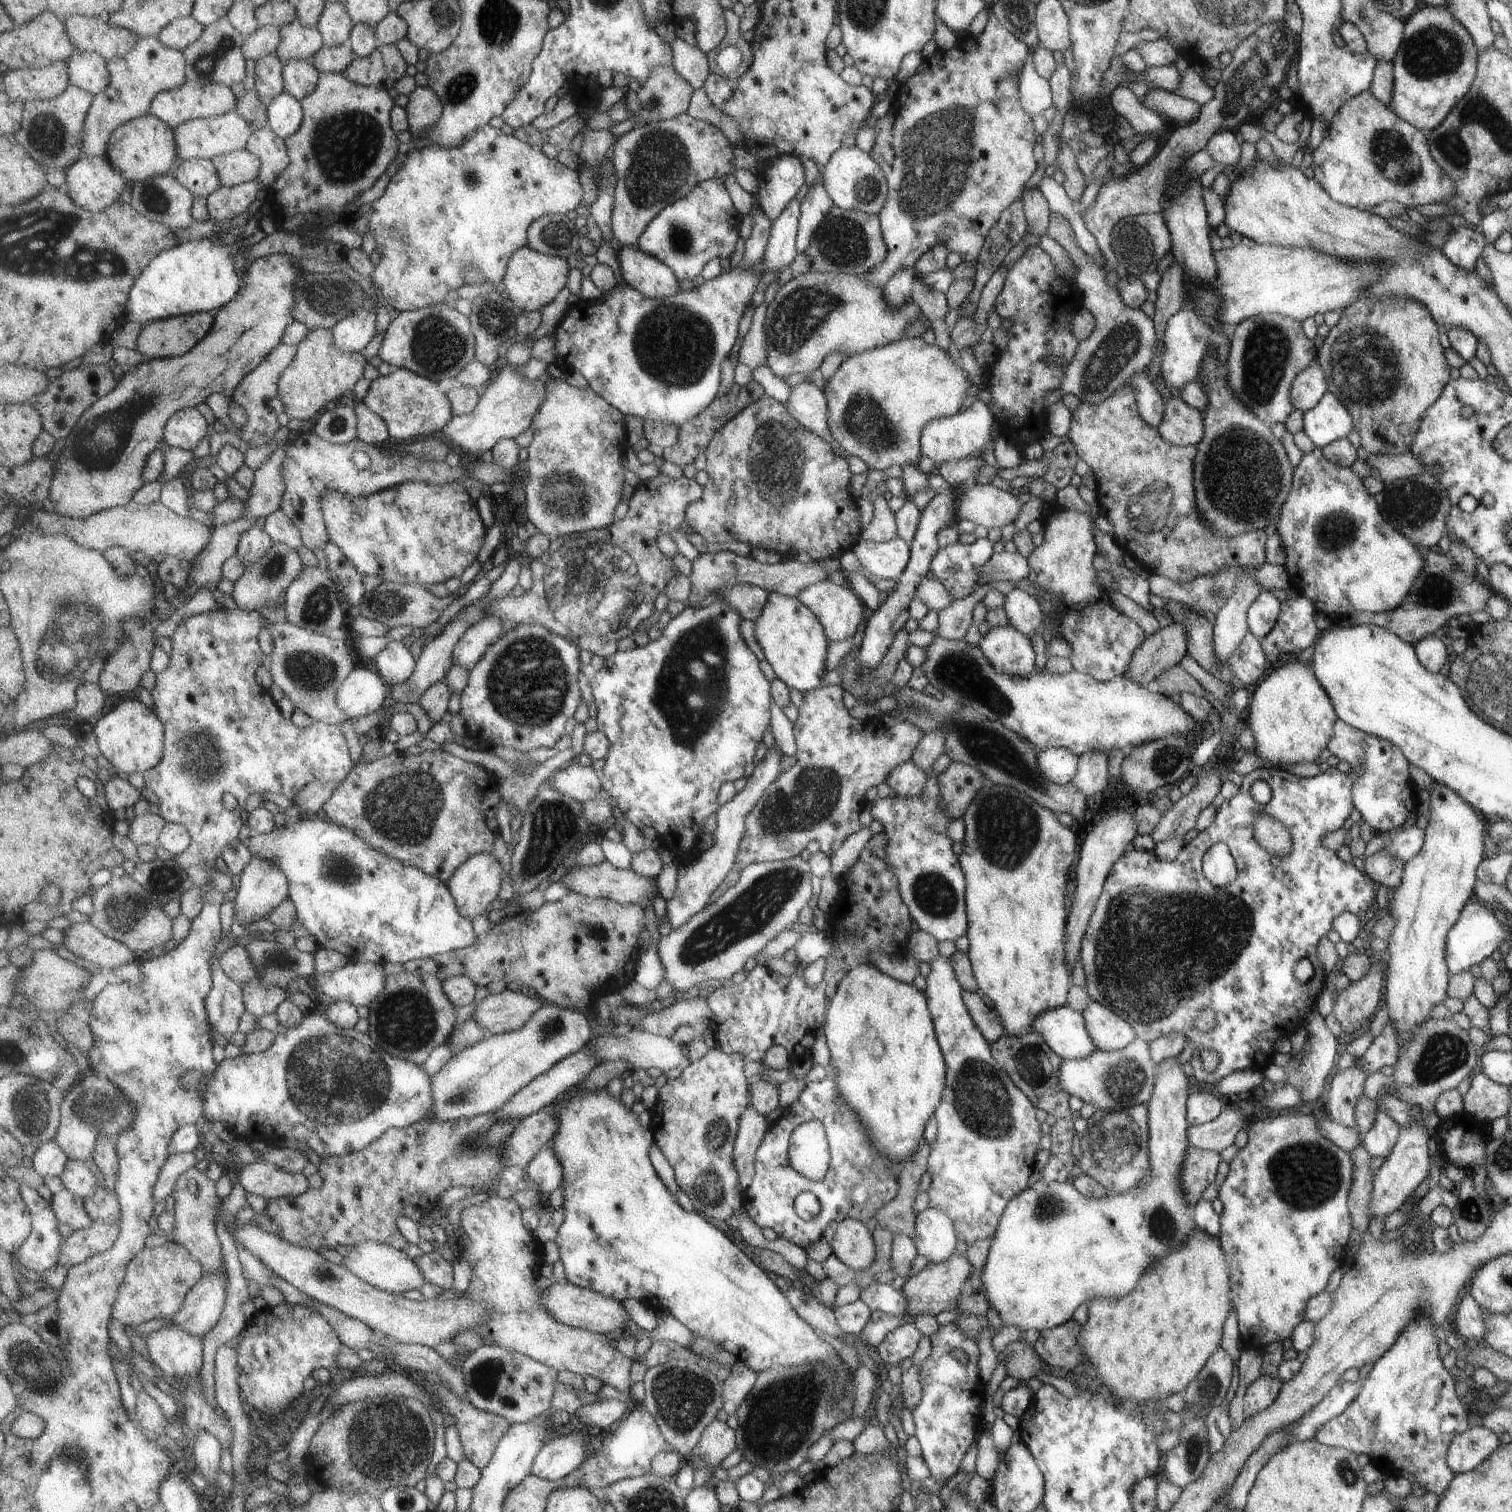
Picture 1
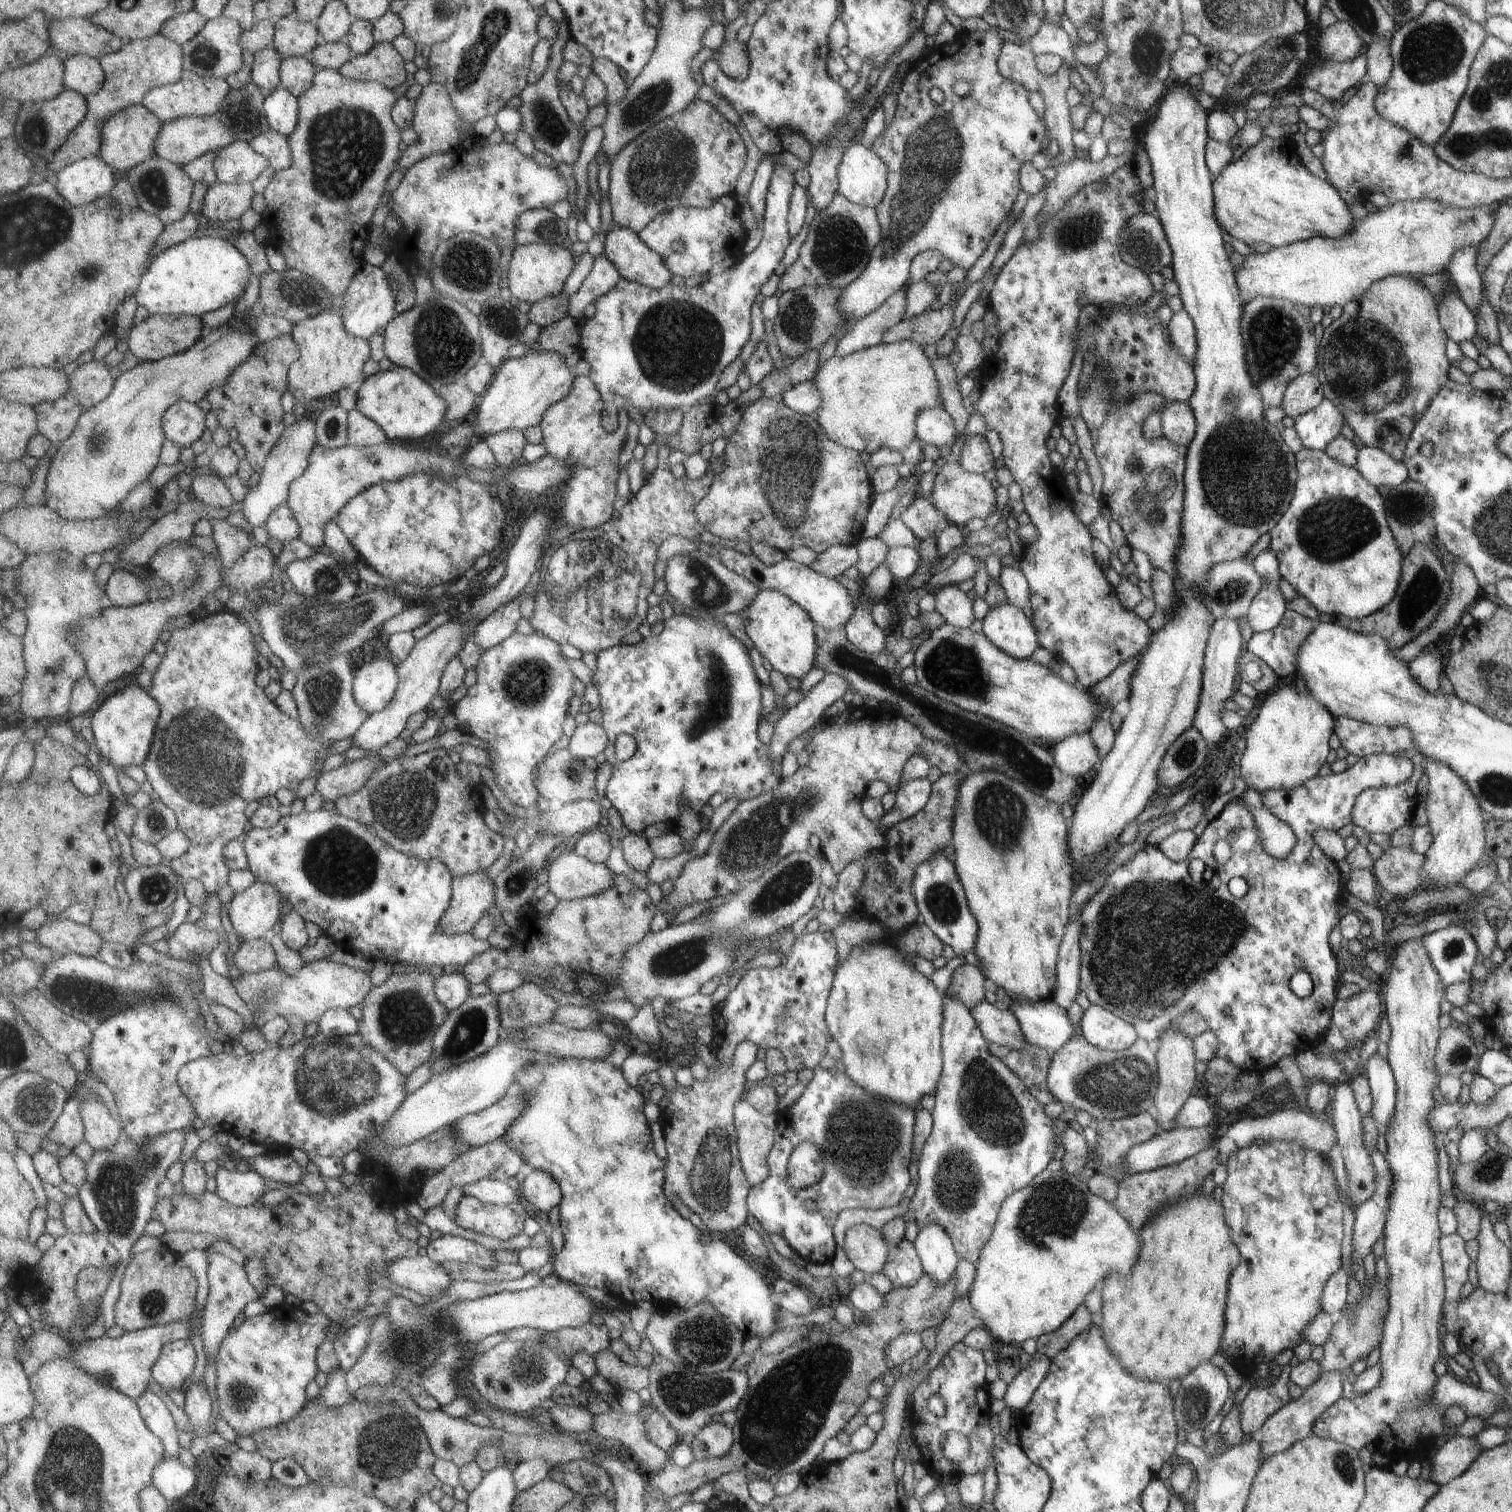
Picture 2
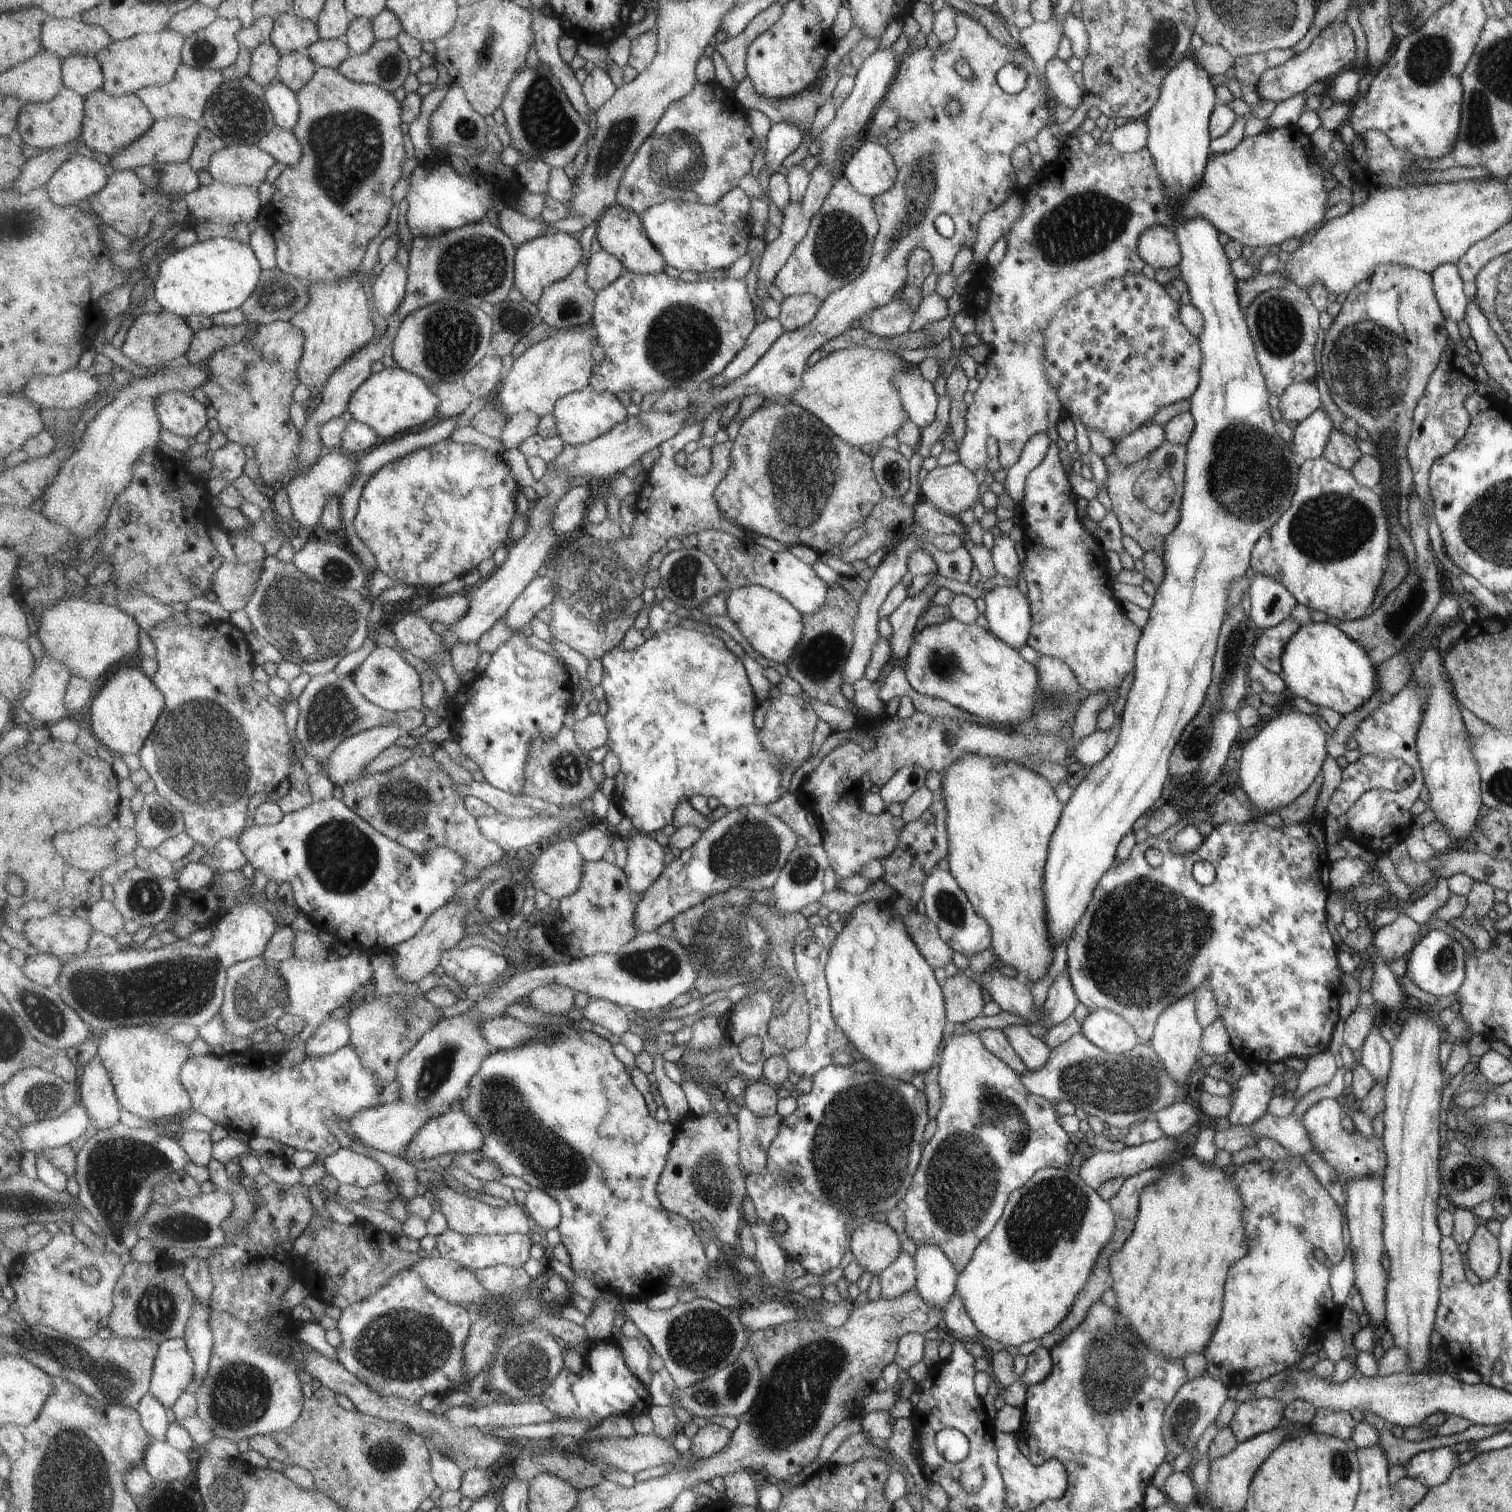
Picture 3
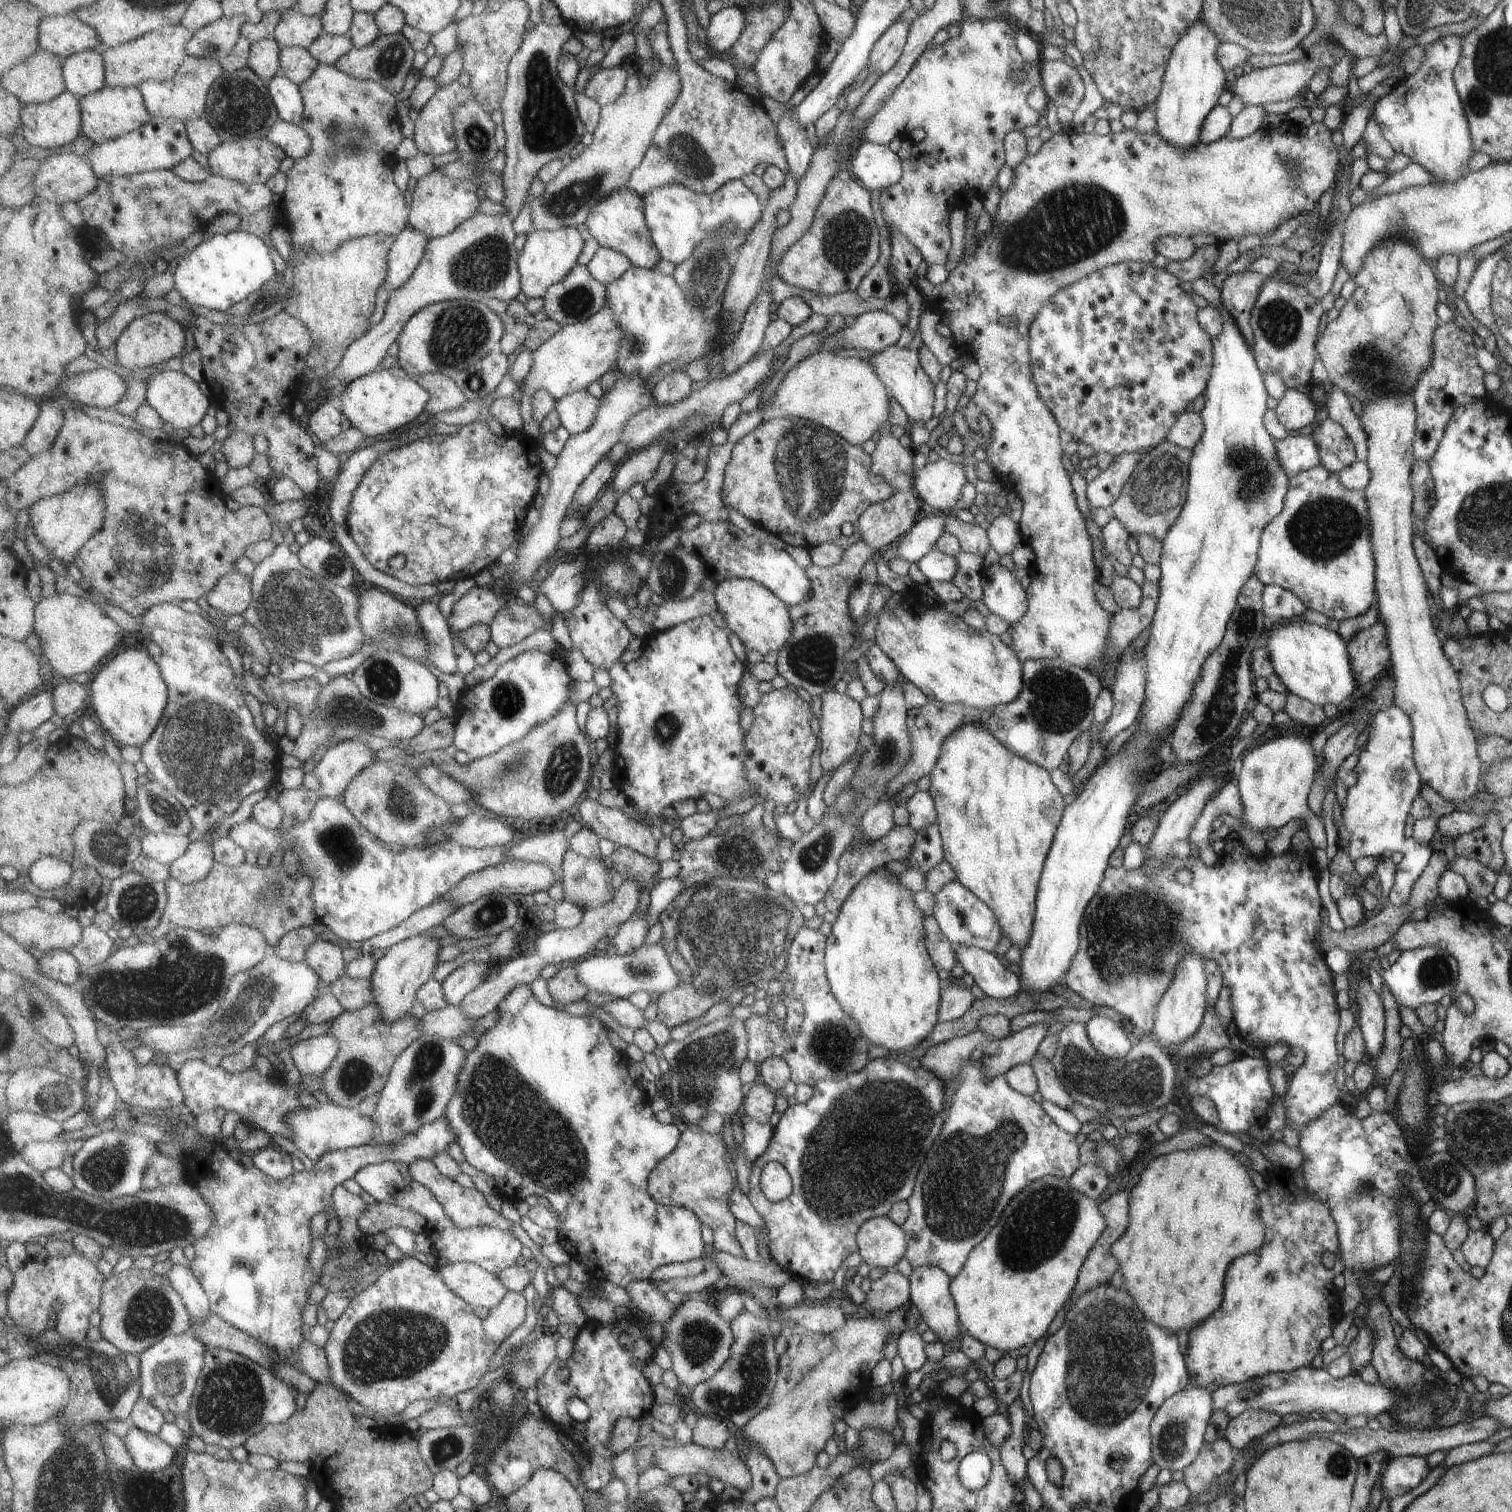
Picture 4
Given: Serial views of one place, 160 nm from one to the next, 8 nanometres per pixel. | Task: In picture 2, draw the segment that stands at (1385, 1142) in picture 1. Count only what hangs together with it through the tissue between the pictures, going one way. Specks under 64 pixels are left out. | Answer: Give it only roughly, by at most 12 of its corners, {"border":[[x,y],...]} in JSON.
{"border":[[1374,1053],[1366,1062],[1378,1134],[1385,1134],[1395,1104],[1389,1063]]}

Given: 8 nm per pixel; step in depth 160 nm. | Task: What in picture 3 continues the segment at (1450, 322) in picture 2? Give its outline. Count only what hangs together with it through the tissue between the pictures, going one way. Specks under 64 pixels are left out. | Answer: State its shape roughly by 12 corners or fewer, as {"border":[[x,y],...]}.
{"border":[[1456,263],[1430,272],[1443,314],[1464,318],[1467,290]]}

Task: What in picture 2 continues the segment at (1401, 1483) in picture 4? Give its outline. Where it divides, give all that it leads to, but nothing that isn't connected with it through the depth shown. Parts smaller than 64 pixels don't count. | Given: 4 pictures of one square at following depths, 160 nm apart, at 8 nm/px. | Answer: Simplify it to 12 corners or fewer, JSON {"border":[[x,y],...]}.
{"border":[[1451,1436],[1431,1457],[1440,1486],[1467,1470],[1480,1452],[1475,1436]]}

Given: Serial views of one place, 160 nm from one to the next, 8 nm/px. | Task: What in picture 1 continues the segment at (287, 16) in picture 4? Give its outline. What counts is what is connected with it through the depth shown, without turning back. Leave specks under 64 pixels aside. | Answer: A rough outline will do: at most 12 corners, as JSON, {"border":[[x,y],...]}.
{"border":[[297,18],[280,27],[284,63],[308,59],[324,46],[318,27]]}

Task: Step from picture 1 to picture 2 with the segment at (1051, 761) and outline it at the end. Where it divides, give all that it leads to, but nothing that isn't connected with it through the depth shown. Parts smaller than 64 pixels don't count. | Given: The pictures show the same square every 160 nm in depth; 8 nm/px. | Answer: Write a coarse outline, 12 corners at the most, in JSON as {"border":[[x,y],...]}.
{"border":[[1088,733],[1064,736],[1049,750],[1075,778],[1100,761]]}

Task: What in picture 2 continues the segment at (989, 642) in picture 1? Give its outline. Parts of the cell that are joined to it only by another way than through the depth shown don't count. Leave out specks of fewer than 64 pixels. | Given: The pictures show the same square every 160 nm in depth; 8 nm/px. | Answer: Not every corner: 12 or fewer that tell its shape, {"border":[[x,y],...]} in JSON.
{"border":[[1019,607],[988,608],[981,632],[1004,653],[1029,659],[1038,641]]}

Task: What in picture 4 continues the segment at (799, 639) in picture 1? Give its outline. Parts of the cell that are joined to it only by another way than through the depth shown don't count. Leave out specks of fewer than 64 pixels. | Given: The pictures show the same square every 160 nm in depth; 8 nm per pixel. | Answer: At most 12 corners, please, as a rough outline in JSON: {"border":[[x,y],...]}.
{"border":[[753,579],[716,588],[718,614],[744,648],[775,652],[787,605]]}

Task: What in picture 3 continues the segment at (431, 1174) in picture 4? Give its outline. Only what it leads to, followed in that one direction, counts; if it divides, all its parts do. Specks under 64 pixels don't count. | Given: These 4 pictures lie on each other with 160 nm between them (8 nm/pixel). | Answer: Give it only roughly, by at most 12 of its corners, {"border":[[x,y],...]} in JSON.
{"border":[[444,1185],[430,1190],[451,1230],[530,1234],[524,1206],[485,1204]]}

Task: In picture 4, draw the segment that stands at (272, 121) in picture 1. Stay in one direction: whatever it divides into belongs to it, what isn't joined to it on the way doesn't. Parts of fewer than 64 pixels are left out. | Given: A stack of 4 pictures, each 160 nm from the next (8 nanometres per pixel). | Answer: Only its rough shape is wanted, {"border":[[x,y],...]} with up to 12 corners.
{"border":[[277,74],[268,87],[280,118],[301,125],[306,104],[300,86]]}

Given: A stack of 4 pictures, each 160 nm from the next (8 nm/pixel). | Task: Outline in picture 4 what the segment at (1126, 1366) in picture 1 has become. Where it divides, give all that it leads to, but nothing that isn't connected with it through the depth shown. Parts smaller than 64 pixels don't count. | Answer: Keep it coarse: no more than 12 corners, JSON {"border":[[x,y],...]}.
{"border":[[1227,1148],[1157,1155],[1111,1248],[1151,1322],[1219,1308],[1261,1246]]}

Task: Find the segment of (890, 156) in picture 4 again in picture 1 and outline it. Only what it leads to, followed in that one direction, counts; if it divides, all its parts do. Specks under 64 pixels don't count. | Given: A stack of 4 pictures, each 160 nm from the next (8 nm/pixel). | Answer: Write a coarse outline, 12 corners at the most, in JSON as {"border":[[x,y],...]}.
{"border":[[856,147],[821,168],[832,204],[877,214],[888,186],[882,167]]}

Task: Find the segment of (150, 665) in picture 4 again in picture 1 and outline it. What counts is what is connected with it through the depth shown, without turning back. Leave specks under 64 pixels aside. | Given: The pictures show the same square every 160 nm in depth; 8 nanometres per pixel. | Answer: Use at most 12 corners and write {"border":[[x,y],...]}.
{"border":[[126,697],[96,722],[102,755],[121,776],[165,754],[156,711]]}

